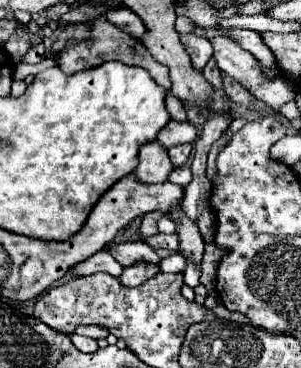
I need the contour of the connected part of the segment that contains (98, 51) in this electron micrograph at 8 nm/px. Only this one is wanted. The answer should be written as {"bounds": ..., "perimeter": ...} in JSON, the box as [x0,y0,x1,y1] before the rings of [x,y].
{"bounds":[58,18,170,90],"perimeter":[[[106,18],[94,20],[94,34],[90,38],[86,38],[86,42],[78,42],[78,46],[70,46],[70,48],[62,50],[62,54],[58,56],[58,68],[62,68],[66,74],[76,74],[78,70],[90,70],[90,68],[100,66],[102,62],[110,62],[110,60],[118,60],[128,66],[142,66],[150,72],[150,76],[154,78],[154,82],[158,86],[162,86],[164,90],[170,90],[170,78],[168,78],[166,66],[154,62],[154,58],[148,54],[148,50],[142,46],[140,40],[130,38],[126,32],[122,32],[118,26],[110,24]]]}

